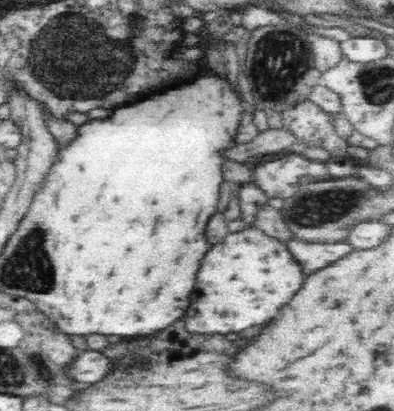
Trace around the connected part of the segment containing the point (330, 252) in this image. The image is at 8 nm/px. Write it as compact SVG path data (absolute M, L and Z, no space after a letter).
M292 236L283 244L288 252L294 253L294 260L302 267L305 276L334 264L353 251L345 241L310 244L305 239Z

